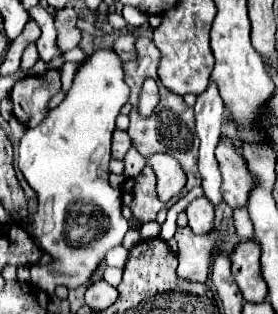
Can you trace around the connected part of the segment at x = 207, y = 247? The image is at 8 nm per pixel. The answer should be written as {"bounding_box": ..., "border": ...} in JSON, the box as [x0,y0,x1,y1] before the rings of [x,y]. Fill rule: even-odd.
{"bounding_box":[175,227,223,283],"border":[[[179,227],[175,233],[179,243],[179,267],[177,275],[187,281],[205,283],[213,265],[213,253],[221,251],[223,235],[215,229],[207,235],[195,235],[189,227]]]}

